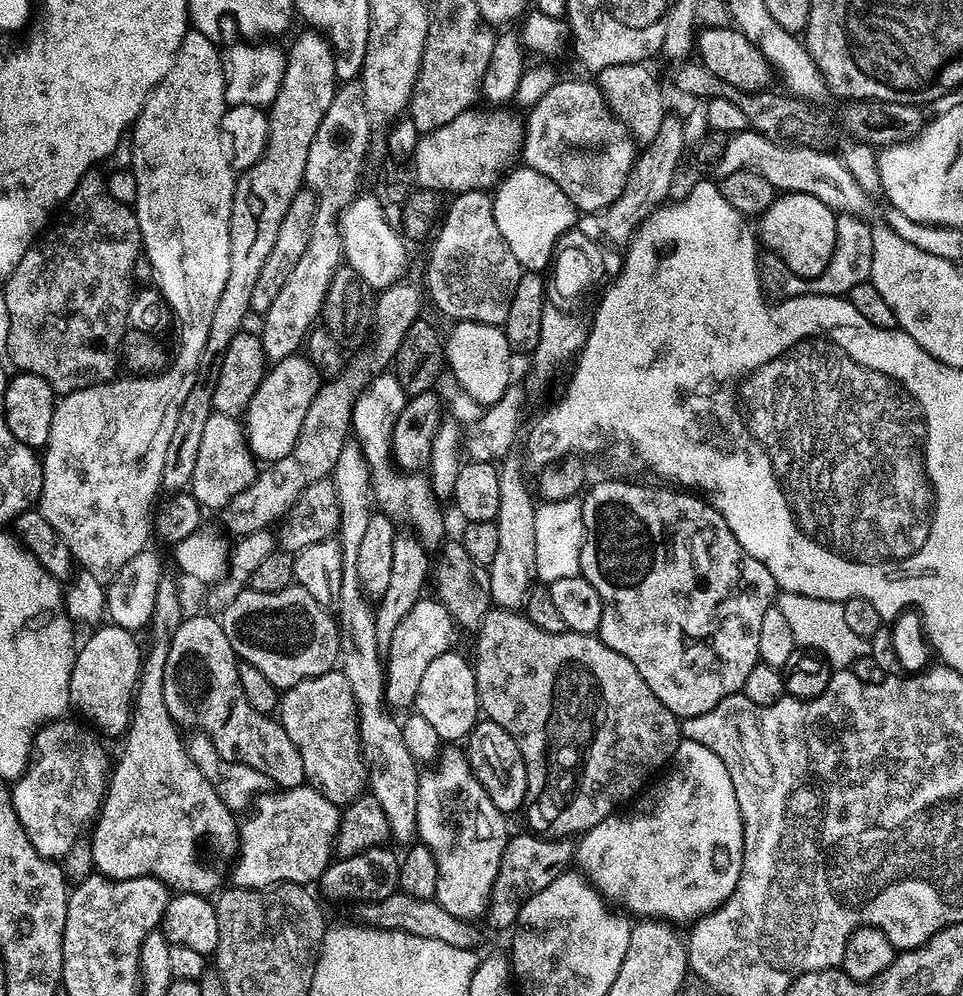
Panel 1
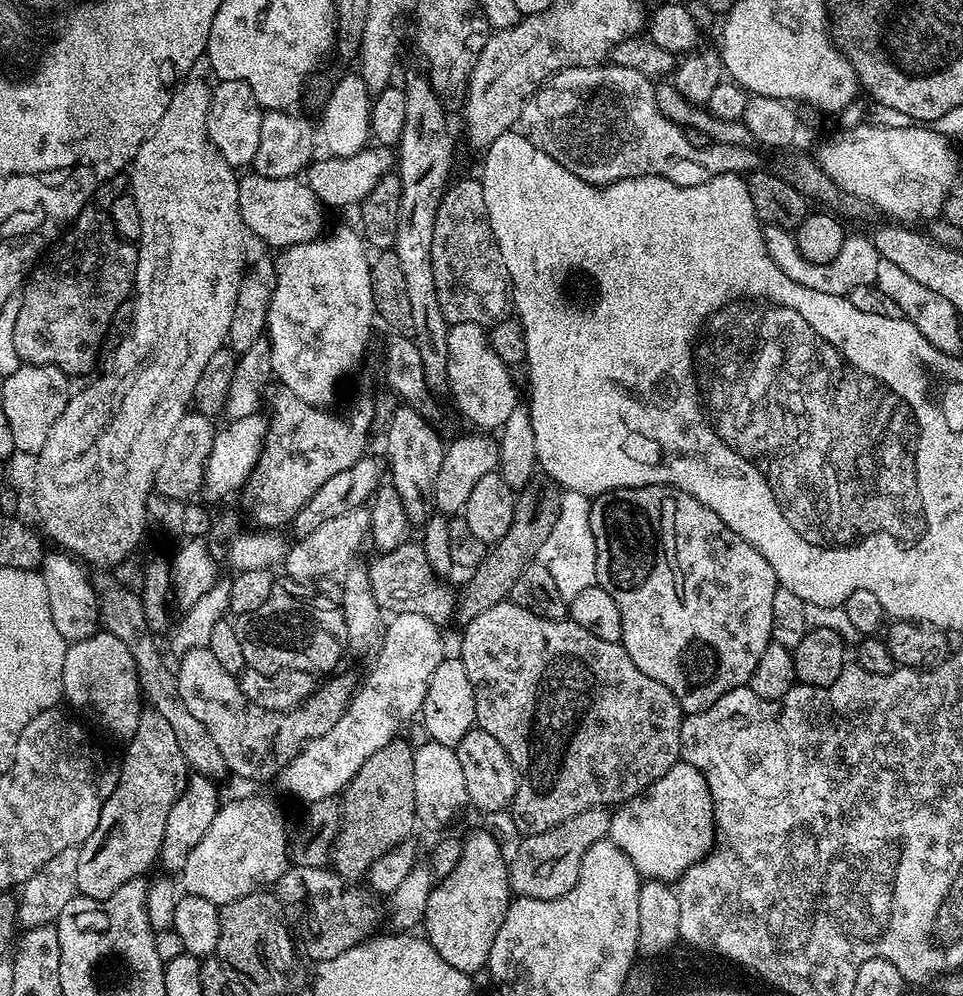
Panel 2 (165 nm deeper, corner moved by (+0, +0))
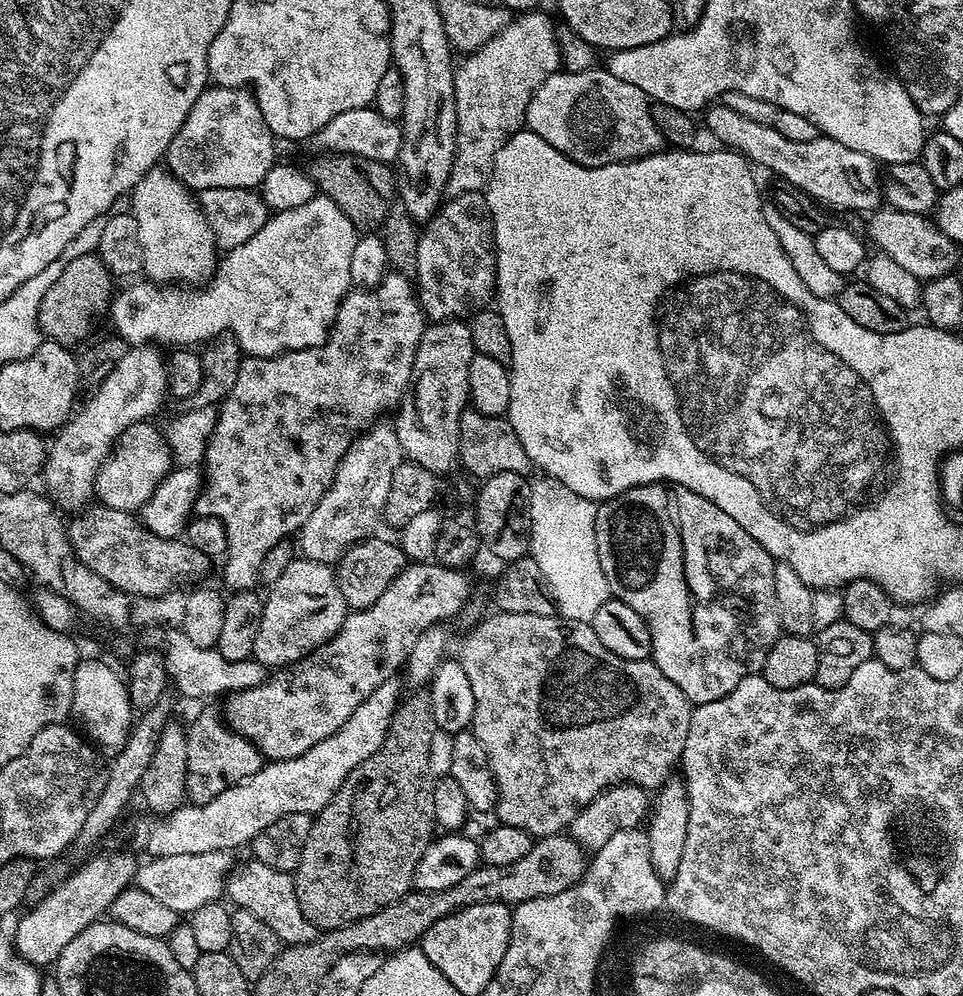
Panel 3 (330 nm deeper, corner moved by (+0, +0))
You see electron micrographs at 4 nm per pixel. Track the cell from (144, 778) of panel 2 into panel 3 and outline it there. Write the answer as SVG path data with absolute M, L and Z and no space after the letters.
M104 852L101 856L92 857L86 864L82 865L73 876L68 876L60 885L53 887L43 898L39 899L30 912L16 924L16 936L14 932L14 947L16 952L26 962L37 966L51 965L66 950L66 945L74 942L82 930L86 930L91 924L96 923L111 909L114 898L122 894L124 888L133 883L138 867L137 861L132 861L128 852Z

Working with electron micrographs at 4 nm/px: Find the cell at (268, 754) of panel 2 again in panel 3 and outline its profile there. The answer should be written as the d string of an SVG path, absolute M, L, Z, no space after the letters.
M439 562L409 563L398 574L398 578L394 578L394 582L382 590L382 598L365 609L349 611L339 630L322 646L307 652L293 664L283 665L273 671L264 683L250 690L231 693L225 699L228 701L222 711L223 719L233 732L245 736L251 742L265 761L289 760L304 754L310 750L310 746L338 731L375 688L393 677L392 671L405 663L409 648L420 634L428 628L437 627L438 622L444 622L440 620L448 620L459 612L472 588L468 574L459 568L446 568Z

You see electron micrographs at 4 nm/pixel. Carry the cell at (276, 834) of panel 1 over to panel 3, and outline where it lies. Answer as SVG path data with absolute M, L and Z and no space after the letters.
M202 852L200 854L170 854L169 856L158 856L145 859L145 864L141 863L136 869L134 877L135 887L146 890L146 894L151 894L153 898L158 898L158 902L163 902L165 906L170 906L170 910L181 914L191 914L198 910L198 906L219 901L226 892L226 881L233 871L233 853L225 852Z

